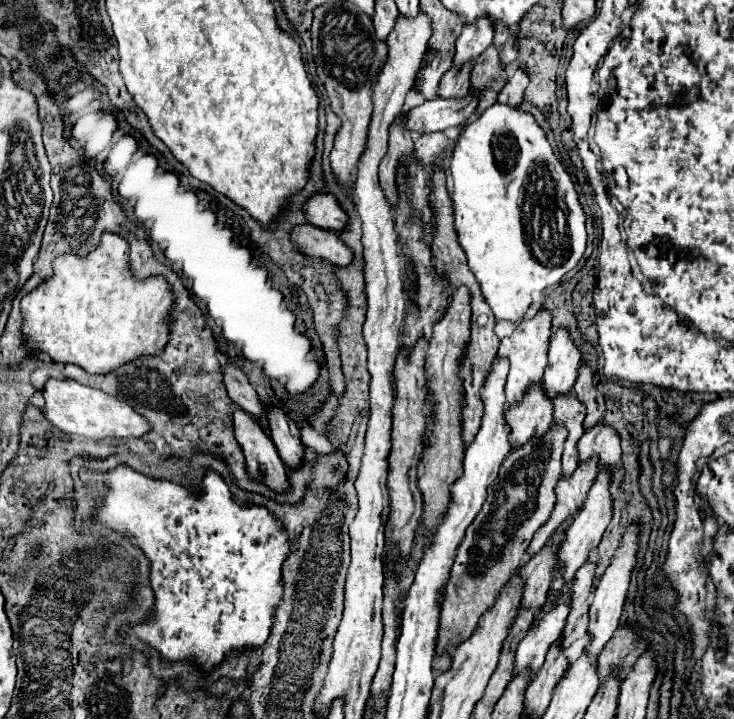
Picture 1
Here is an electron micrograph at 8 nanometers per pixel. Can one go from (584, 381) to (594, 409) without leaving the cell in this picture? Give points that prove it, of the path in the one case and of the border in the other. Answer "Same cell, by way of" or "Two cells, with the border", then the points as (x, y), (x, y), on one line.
Same cell, by way of (587, 395)

